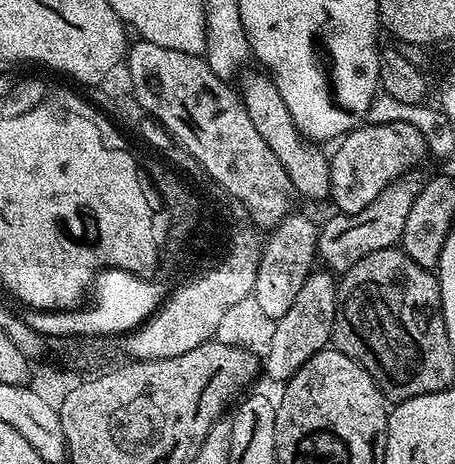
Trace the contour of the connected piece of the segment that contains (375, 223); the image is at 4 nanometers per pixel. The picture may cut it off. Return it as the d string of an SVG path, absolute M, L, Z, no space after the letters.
M415 174L399 177L381 192L365 210L350 214L335 214L318 229L319 247L317 256L323 260L332 273L348 272L358 260L373 254L377 250L396 247L402 241L405 230L405 218L409 218L409 210L413 210L413 202L423 189L424 181L418 180Z

